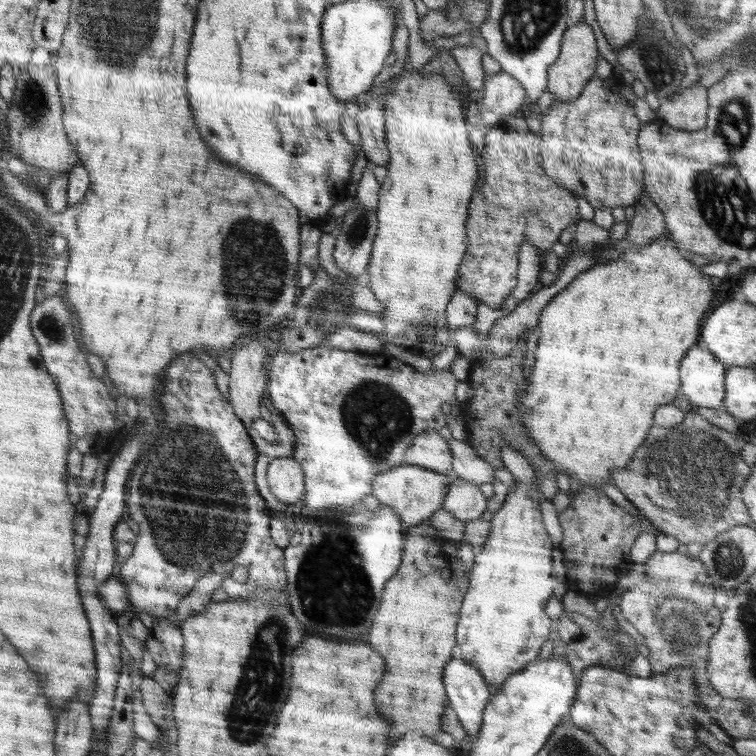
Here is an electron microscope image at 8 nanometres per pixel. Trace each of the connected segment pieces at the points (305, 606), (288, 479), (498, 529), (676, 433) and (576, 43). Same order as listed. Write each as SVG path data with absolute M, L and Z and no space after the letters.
M380 505L374 510L359 507L354 511L311 513L300 530L302 539L298 546L289 544L283 548L287 576L286 608L292 612L295 620L305 626L308 634L326 638L330 642L346 642L360 640L370 630L374 614L382 602L384 586L396 574L402 560L404 534L401 528L399 514L388 505Z
M292 457L268 461L266 478L271 493L282 503L295 503L305 494L302 467Z
M510 445L501 448L501 459L503 468L514 476L516 488L506 496L502 507L493 513L493 518L490 520L490 534L482 545L482 550L474 557L455 634L462 660L474 665L479 673L482 673L487 684L494 685L496 689L499 689L510 675L537 660L552 630L552 619L546 615L545 606L550 598L563 599L570 591L554 576L552 568L554 546L540 513L542 494L539 492L533 466L519 450Z
M686 413L686 420L677 424L674 428L663 426L652 426L652 436L646 438L646 442L642 442L642 446L636 450L632 462L630 462L630 474L624 476L620 472L624 470L618 470L618 474L612 474L612 480L614 480L614 486L624 492L625 496L628 496L628 486L630 486L630 480L638 476L642 476L644 480L646 478L670 478L668 486L664 488L664 496L668 498L668 502L676 504L678 510L674 512L680 512L686 520L690 520L690 526L684 524L682 526L682 536L678 538L678 534L670 534L670 536L676 536L676 538L684 543L699 543L705 545L709 540L711 541L717 534L726 532L733 526L738 525L750 525L753 526L751 516L747 506L741 497L741 488L746 484L746 479L750 476L751 465L746 464L741 457L742 444L736 444L732 440L732 436L726 432L726 430L720 430L716 426L712 426L707 420L700 418L698 414Z
M584 21L568 27L562 37L560 54L547 72L547 89L553 98L558 99L558 102L572 102L582 92L585 84L595 76L598 57L592 27Z

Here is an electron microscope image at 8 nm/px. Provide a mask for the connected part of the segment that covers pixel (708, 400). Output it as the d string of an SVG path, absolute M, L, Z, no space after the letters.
M692 346L680 364L680 390L692 405L718 408L725 397L725 372L724 364L714 354Z

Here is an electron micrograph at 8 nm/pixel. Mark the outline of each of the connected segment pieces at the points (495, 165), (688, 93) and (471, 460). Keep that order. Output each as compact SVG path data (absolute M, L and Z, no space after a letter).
M506 124L493 126L484 136L484 154L481 157L484 165L484 182L480 188L477 187L478 190L474 192L474 198L470 202L470 214L465 224L468 246L460 263L456 281L458 289L462 289L478 304L488 305L493 309L502 305L517 285L518 254L521 244L530 242L539 255L546 256L546 251L552 249L562 231L581 221L579 206L573 192L552 182L544 174L540 142L541 139L532 131L516 130L515 126Z
M692 85L666 99L655 113L671 128L695 132L707 125L708 110L707 88Z
M450 438L447 440L453 456L453 471L469 483L481 485L485 482L492 483L495 468L480 458L468 442Z

